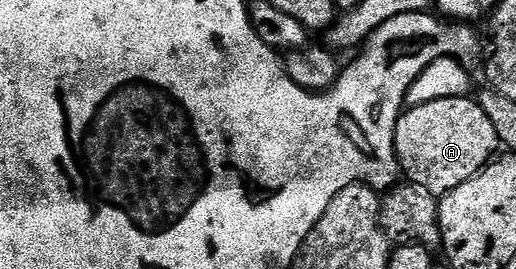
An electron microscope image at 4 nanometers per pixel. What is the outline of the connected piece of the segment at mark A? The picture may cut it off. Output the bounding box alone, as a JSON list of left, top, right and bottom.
[396,96,498,198]

